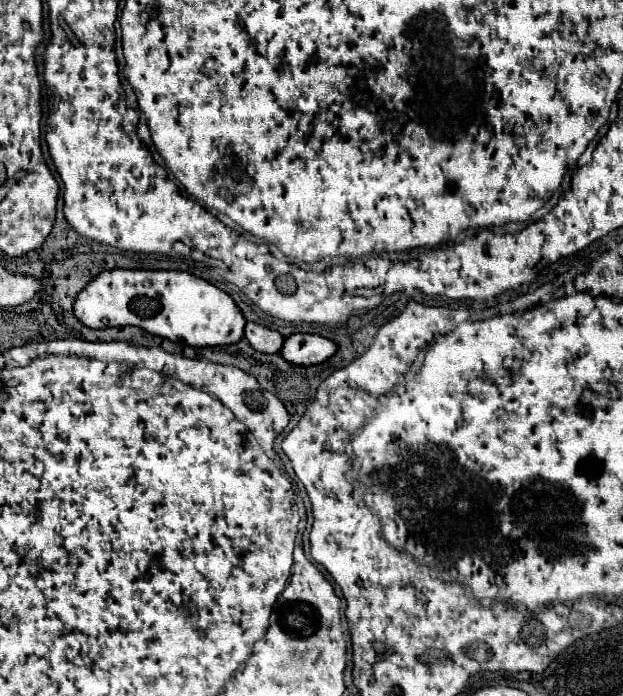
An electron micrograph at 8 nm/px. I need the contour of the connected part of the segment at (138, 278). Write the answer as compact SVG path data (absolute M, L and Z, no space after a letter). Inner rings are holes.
M128 268L102 270L86 284L86 288L74 300L74 316L88 328L140 326L150 334L164 336L174 342L184 340L190 346L234 344L244 336L244 324L246 324L238 306L226 292L218 290L216 286L194 274L174 272L174 270L128 270Z

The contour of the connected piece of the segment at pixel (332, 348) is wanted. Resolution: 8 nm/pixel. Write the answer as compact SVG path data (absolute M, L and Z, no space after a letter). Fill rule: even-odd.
M292 334L284 340L280 356L296 366L312 366L328 360L336 352L336 344L316 334Z

